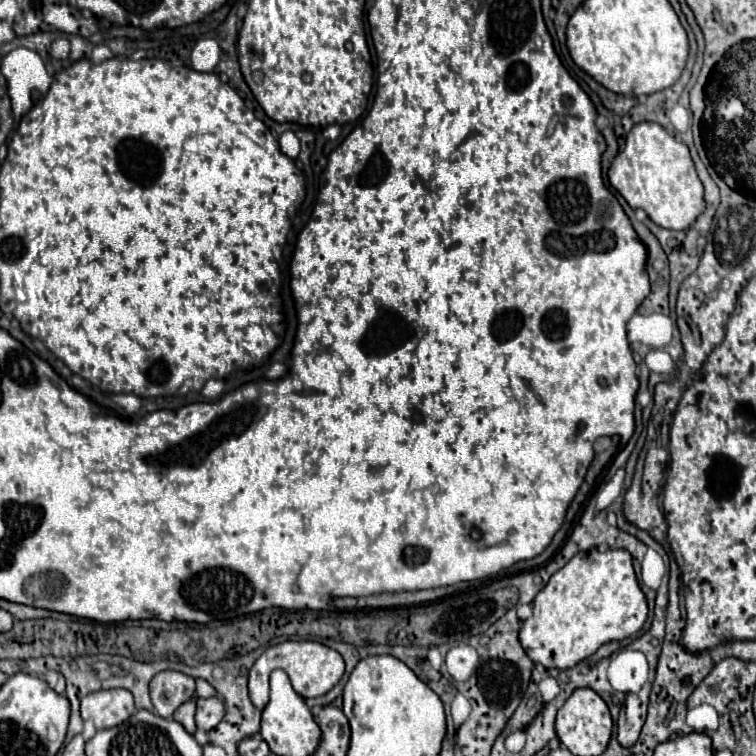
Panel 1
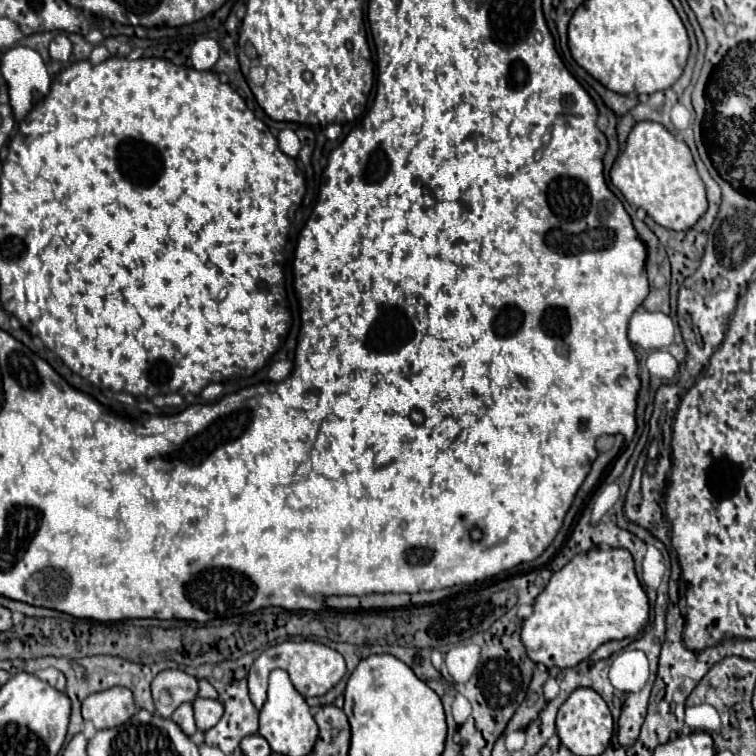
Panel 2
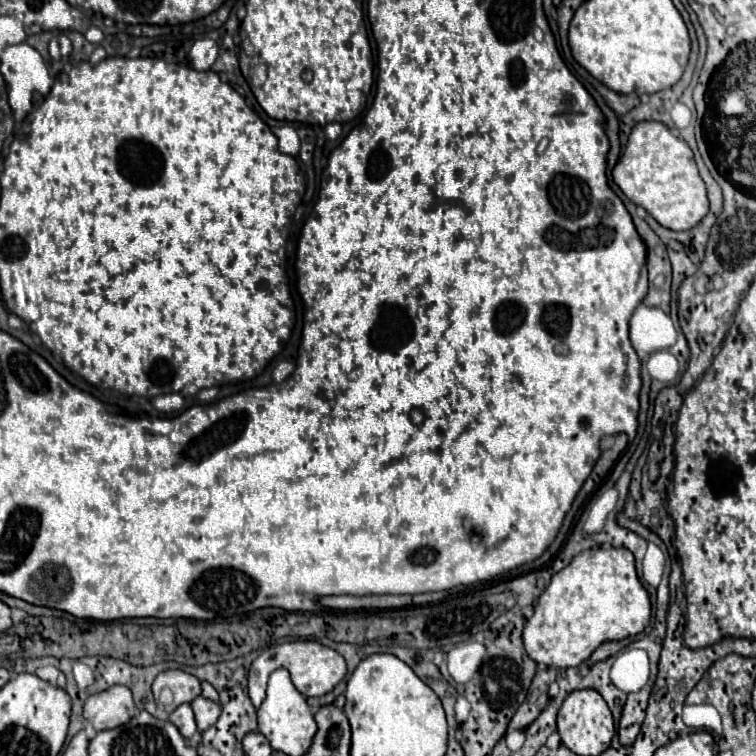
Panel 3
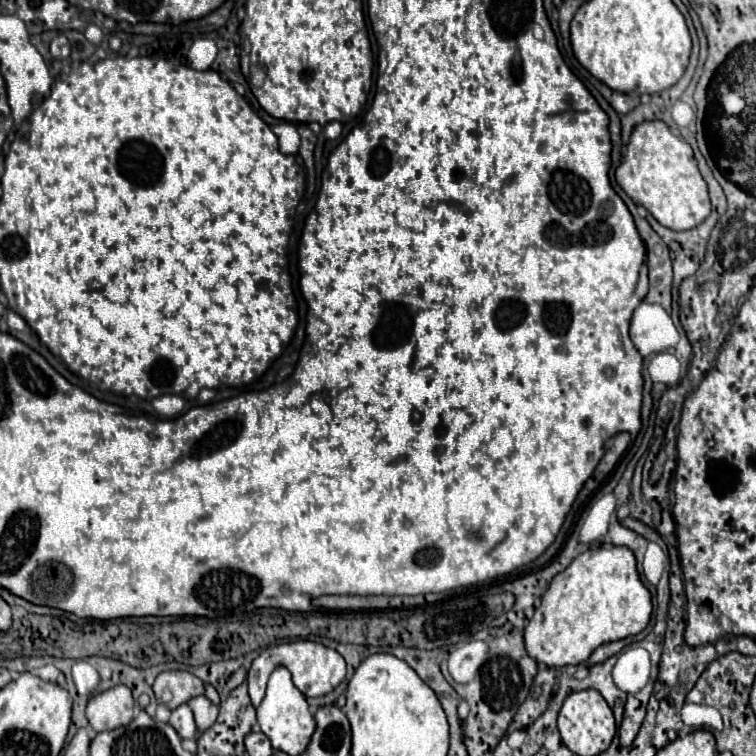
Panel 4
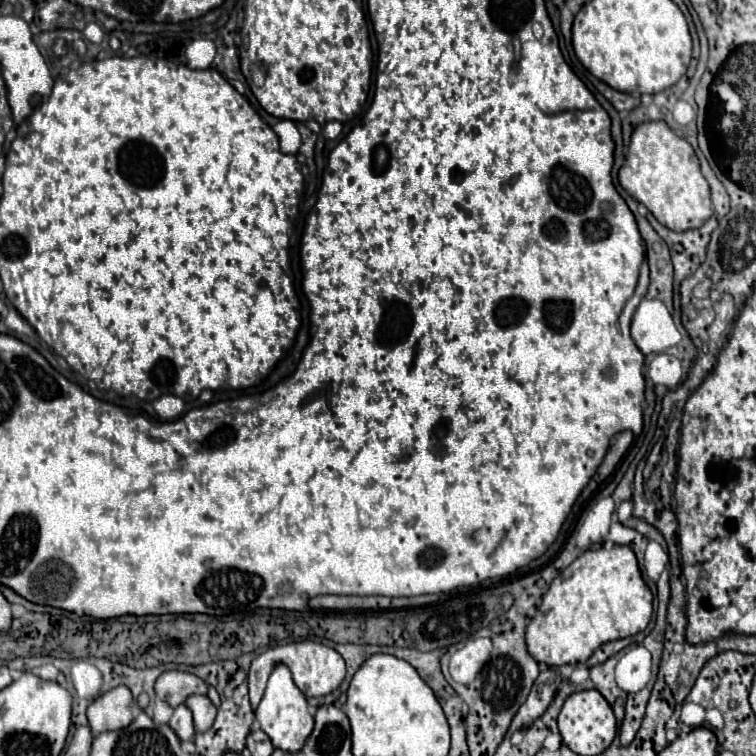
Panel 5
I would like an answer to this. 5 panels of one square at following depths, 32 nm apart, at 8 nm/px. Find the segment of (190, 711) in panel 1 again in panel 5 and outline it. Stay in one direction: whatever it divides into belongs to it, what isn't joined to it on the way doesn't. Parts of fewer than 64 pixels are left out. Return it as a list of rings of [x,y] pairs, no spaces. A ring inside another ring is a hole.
[[[180,704],[180,706],[174,708],[174,714],[172,714],[168,726],[176,732],[176,736],[178,736],[182,742],[192,740],[194,734],[196,734],[194,722],[192,722],[192,712],[190,712],[184,704]]]

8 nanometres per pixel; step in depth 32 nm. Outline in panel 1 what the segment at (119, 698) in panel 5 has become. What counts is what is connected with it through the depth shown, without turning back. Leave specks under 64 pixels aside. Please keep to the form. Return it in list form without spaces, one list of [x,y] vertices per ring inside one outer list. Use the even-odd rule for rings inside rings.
[[[124,688],[92,692],[82,700],[82,718],[92,720],[98,730],[126,722],[136,712],[134,698]]]

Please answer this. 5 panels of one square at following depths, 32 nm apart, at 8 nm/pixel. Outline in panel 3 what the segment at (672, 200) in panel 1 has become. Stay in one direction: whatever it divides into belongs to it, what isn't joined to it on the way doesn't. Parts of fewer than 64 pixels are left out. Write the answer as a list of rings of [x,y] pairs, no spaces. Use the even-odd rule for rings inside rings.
[[[640,122],[632,128],[626,150],[622,154],[622,158],[618,160],[614,172],[614,182],[620,186],[620,190],[636,204],[646,208],[664,228],[670,230],[690,230],[694,228],[710,210],[710,202],[706,196],[706,184],[698,174],[694,156],[690,146],[682,140],[676,138],[662,122]]]

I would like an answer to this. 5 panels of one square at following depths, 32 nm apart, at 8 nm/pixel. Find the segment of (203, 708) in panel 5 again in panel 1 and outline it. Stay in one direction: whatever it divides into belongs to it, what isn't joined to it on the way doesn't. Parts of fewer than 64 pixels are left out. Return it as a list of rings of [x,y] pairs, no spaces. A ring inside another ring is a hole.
[[[196,698],[196,726],[212,730],[224,718],[224,702],[220,698]]]

